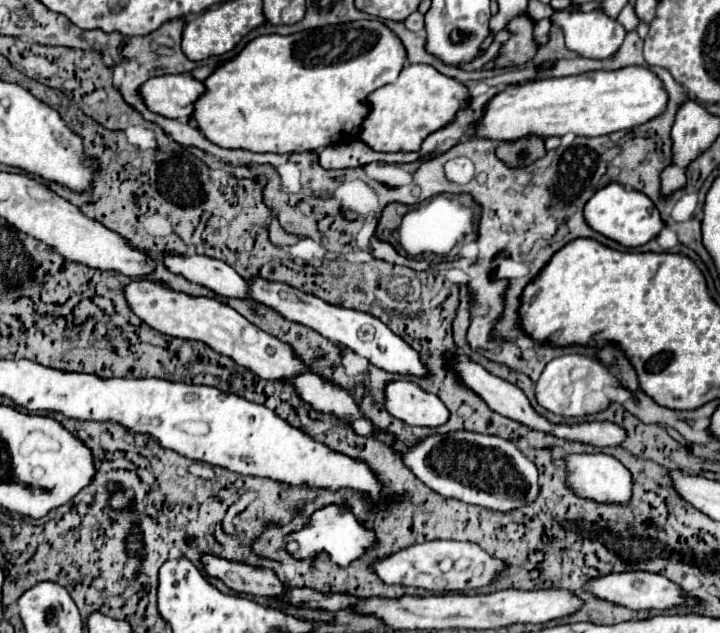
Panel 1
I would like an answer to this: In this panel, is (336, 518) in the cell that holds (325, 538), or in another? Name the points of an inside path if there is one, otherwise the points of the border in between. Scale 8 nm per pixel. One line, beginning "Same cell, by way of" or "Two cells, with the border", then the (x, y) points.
Same cell, by way of (336, 529)

